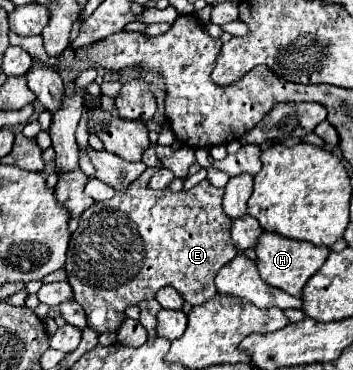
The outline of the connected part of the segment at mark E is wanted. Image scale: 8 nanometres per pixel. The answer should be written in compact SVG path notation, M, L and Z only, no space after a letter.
M160 159L156 167L148 167L136 181L128 185L126 191L116 191L110 201L92 203L86 213L80 215L78 229L70 237L66 273L68 283L74 291L74 299L82 305L88 327L98 333L116 333L126 321L126 307L138 305L138 301L154 299L156 293L170 285L174 287L190 305L202 305L216 295L216 273L222 265L236 257L236 247L230 239L232 221L222 209L222 189L214 187L208 179L198 183L188 191L174 193L170 189L154 191L148 187L154 171L162 167Z

